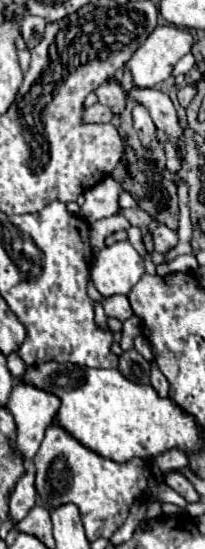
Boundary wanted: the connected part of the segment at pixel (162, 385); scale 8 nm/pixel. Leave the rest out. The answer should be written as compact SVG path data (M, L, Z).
M151 361L151 385L153 385L153 389L161 395L161 397L167 397L169 395L169 383L167 383L167 379L165 379L165 375L161 373L161 369L159 369L159 365L155 363L155 361Z

